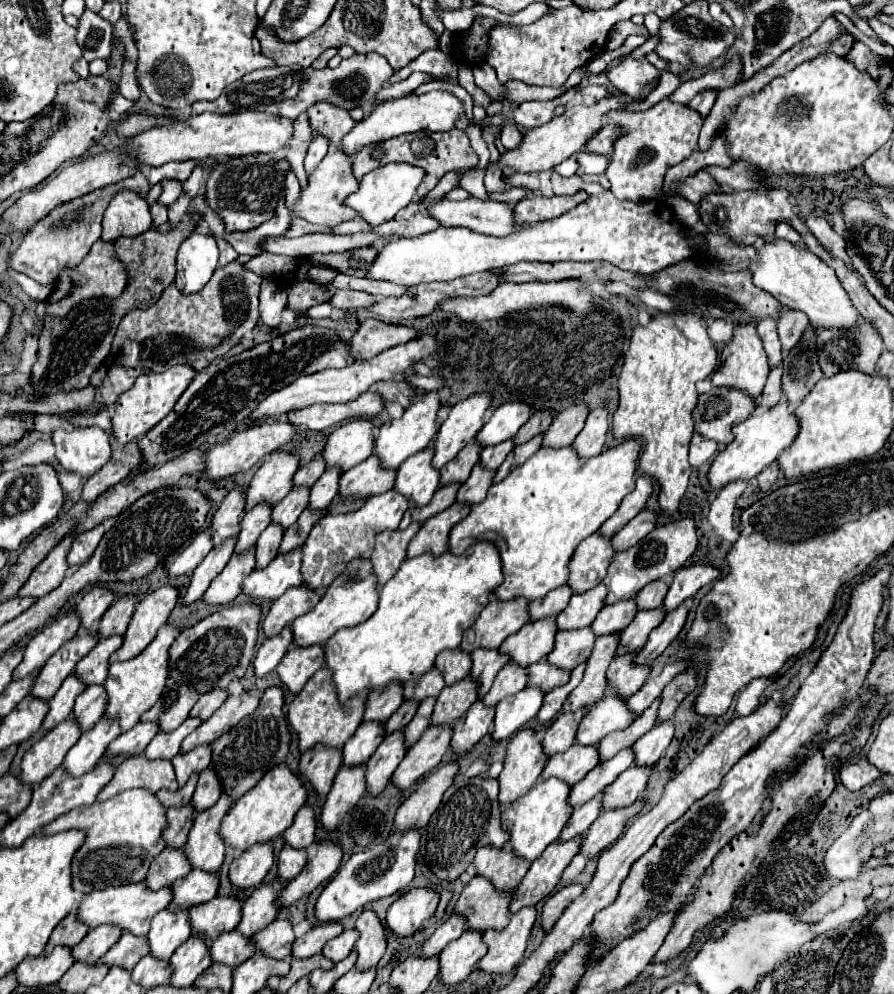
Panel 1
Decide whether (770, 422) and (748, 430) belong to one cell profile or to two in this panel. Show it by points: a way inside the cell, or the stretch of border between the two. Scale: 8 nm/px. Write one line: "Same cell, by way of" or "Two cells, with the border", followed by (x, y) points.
Same cell, by way of (759, 431)

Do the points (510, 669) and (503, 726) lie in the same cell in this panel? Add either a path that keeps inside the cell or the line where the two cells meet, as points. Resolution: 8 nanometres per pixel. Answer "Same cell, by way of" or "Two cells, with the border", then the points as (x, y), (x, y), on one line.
Two cells, with the border (496, 707), (496, 704), (498, 704), (498, 702), (500, 702), (502, 698), (517, 694), (520, 690), (524, 690), (524, 688), (527, 685), (529, 685)

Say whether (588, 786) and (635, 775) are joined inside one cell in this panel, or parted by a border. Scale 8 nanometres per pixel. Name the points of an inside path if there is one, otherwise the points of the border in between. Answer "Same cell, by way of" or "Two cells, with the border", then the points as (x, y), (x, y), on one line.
Two cells, with the border (603, 792), (608, 786), (612, 785), (612, 782), (616, 781), (616, 778), (624, 770), (633, 765)

